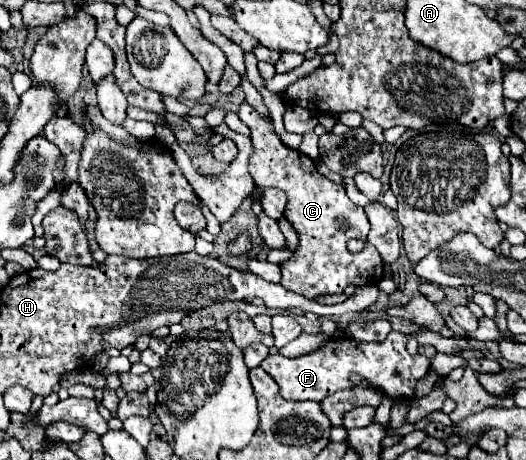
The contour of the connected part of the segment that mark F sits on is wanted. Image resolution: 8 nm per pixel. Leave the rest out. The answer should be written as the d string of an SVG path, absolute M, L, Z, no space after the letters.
M393 330L387 334L381 342L361 342L355 338L331 338L325 346L297 356L297 358L285 358L281 354L267 356L261 362L261 368L279 384L279 392L285 400L315 400L321 402L329 394L337 390L353 388L355 384L349 380L351 374L359 374L369 382L369 386L381 390L391 400L407 400L411 402L415 398L415 386L417 382L429 372L431 360L423 354L409 354L405 348L407 334Z

